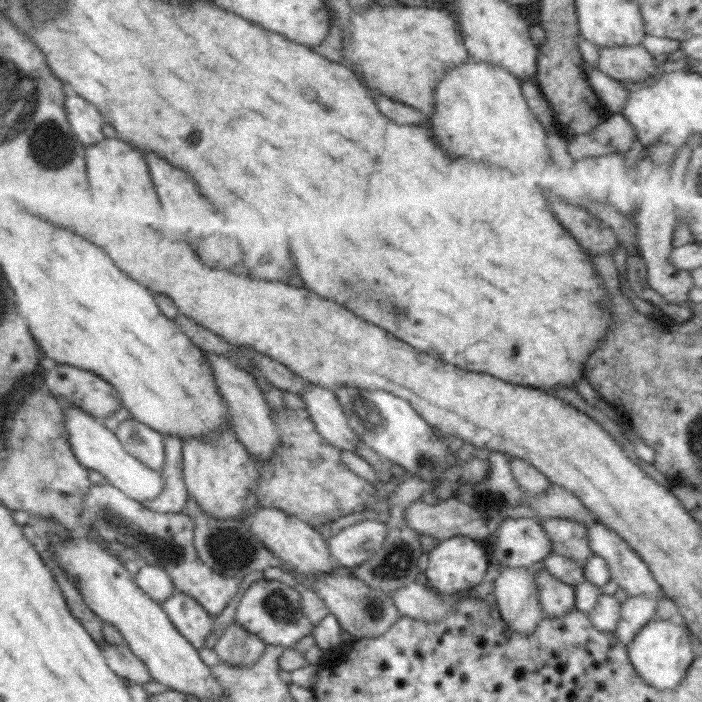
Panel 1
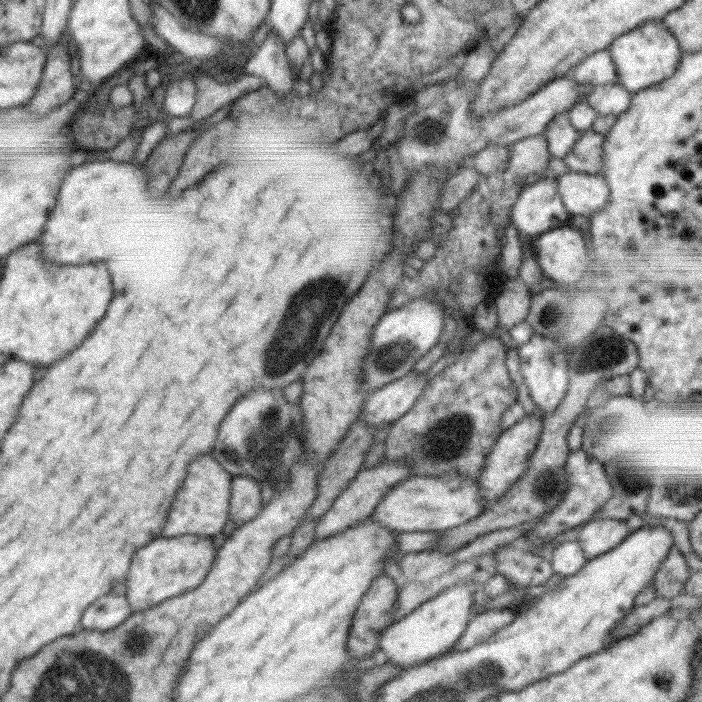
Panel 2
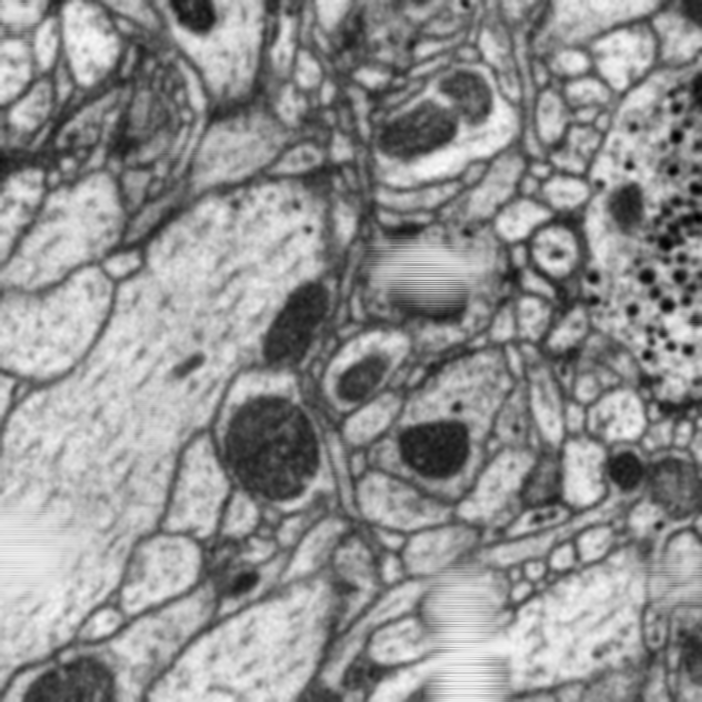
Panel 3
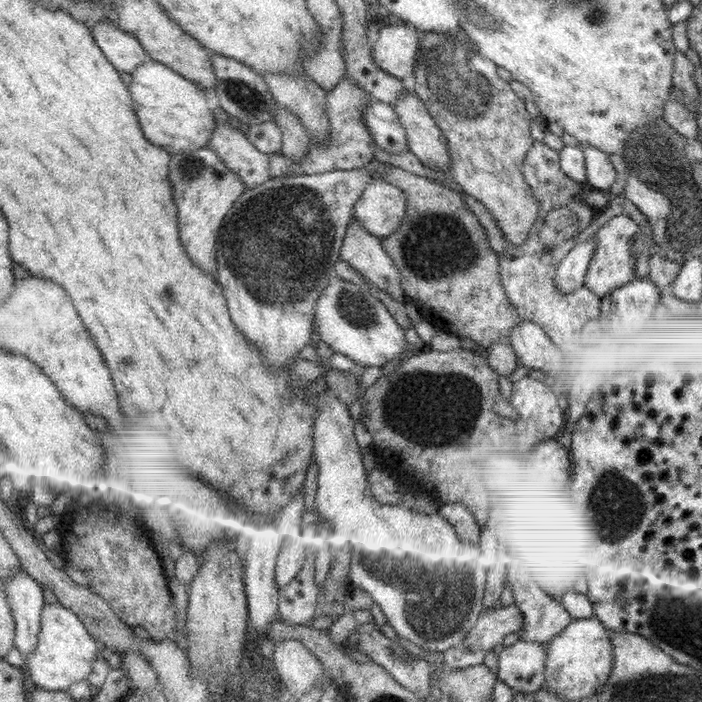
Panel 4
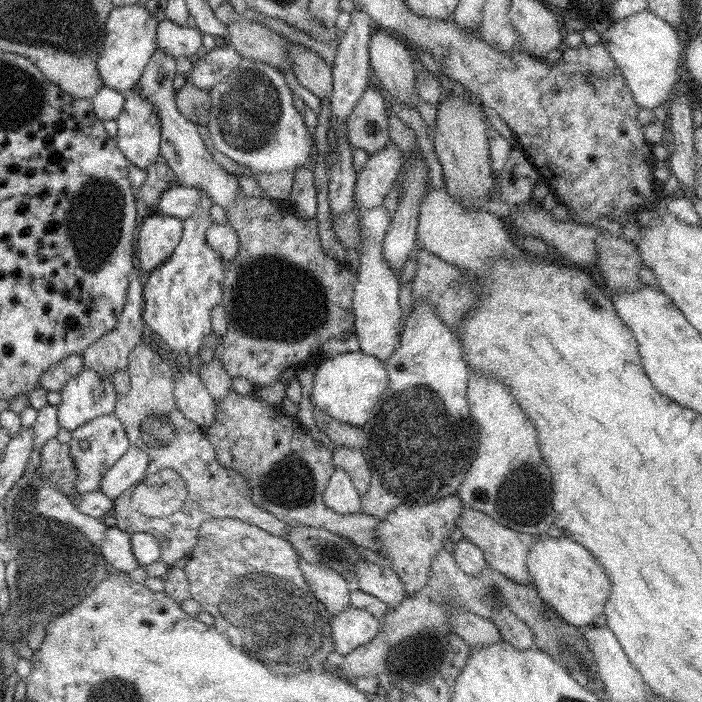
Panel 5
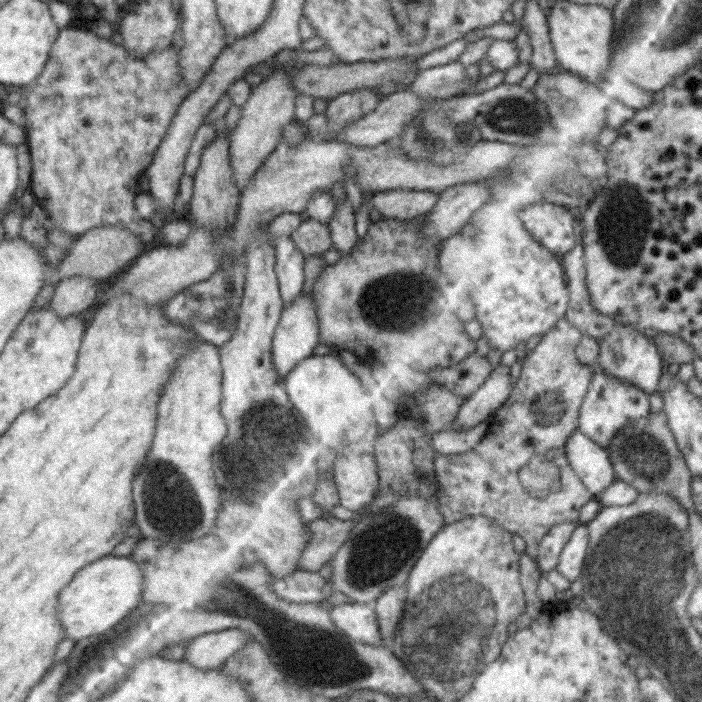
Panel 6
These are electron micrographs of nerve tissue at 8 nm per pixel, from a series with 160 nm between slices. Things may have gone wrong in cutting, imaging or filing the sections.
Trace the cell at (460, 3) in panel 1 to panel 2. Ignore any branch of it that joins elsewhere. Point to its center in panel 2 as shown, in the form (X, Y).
(15, 213)

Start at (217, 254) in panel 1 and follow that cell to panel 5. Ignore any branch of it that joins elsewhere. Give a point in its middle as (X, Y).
(504, 552)

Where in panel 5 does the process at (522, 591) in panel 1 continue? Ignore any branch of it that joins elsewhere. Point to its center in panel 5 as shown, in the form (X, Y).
(179, 201)

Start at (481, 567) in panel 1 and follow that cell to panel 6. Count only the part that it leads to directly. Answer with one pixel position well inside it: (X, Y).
(551, 225)

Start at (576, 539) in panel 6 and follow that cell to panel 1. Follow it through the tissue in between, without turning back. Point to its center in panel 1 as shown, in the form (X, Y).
(193, 623)

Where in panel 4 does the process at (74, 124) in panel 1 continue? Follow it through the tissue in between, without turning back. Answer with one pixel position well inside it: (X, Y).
(126, 52)

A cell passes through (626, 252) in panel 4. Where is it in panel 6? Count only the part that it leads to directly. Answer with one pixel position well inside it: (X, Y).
(609, 406)

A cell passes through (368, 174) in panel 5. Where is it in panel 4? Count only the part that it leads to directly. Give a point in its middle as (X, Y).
(292, 561)

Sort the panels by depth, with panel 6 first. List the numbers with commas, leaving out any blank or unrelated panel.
6, 5, 4, 3, 2, 1

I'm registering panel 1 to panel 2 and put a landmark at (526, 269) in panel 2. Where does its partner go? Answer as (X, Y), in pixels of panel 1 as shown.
(444, 523)

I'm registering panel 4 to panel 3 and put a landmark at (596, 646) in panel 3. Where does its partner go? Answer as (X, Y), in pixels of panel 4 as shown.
(615, 80)

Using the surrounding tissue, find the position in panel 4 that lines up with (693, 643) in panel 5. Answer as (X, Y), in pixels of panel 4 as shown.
(19, 36)

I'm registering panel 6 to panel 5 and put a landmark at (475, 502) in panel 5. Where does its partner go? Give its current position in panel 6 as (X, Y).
(219, 519)

